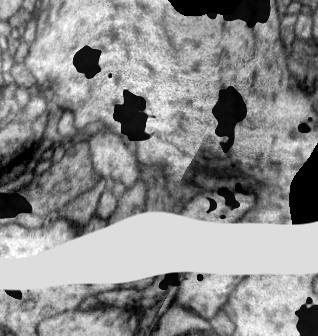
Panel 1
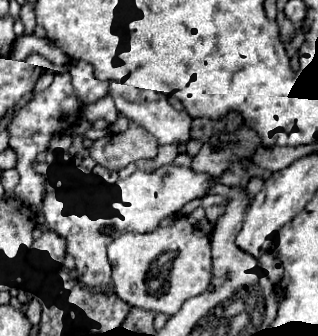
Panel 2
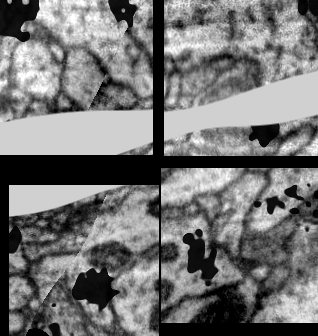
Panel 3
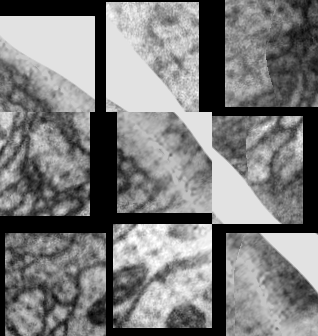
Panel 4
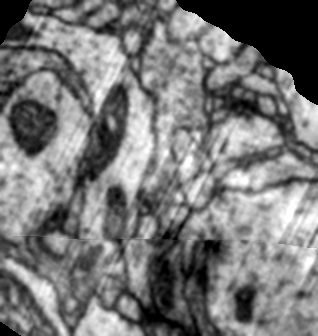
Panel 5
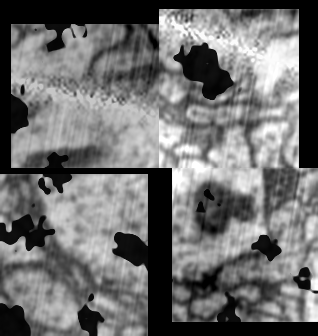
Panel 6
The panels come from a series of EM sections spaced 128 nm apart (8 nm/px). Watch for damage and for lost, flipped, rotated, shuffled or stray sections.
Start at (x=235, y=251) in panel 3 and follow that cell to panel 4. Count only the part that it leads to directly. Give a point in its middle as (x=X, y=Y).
(x=255, y=166)

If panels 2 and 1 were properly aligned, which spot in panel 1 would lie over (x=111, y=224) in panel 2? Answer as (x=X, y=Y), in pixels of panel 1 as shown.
(x=46, y=298)

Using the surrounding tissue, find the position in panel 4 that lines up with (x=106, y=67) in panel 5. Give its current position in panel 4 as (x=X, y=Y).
(x=95, y=331)

